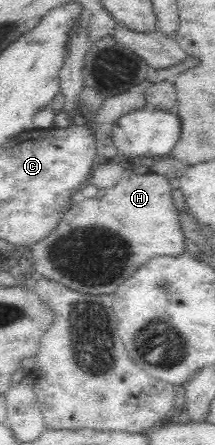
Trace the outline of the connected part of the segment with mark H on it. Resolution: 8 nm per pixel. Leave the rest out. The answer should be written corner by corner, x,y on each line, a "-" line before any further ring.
123,169
121,179
114,187
100,189
91,198
79,197
72,201
71,206
62,214
62,223
58,223
58,229
31,247
34,259
33,274
61,283
83,294
102,295
102,293
114,293
128,277
136,273
140,265
144,265
152,257
158,255
178,257
186,254
184,253
186,237
180,226
179,211
172,203
172,189
169,179
156,172
136,174
130,169

